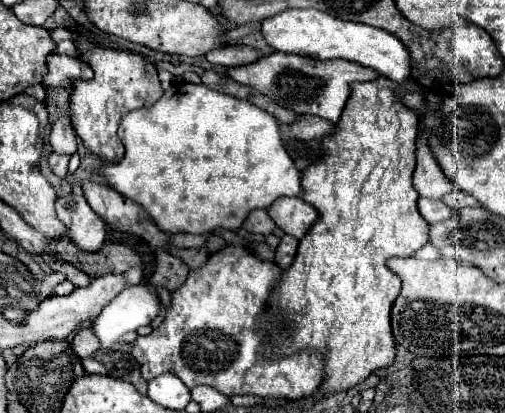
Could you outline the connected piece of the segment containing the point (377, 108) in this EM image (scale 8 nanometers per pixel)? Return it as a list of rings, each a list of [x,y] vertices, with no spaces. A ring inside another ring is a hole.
[[[377,78],[371,82],[357,82],[351,88],[351,98],[347,100],[347,106],[341,114],[341,120],[337,122],[337,132],[329,138],[323,140],[323,148],[325,148],[325,156],[321,162],[311,164],[303,176],[301,176],[301,184],[303,184],[303,200],[309,202],[311,206],[317,208],[319,212],[319,220],[313,224],[311,232],[305,234],[299,242],[299,250],[297,256],[291,264],[289,270],[283,272],[281,284],[279,288],[273,292],[271,296],[271,304],[275,308],[275,312],[283,318],[287,318],[289,322],[293,322],[293,336],[289,340],[283,342],[283,348],[275,348],[273,356],[279,352],[297,352],[303,348],[317,348],[319,352],[325,354],[325,382],[321,384],[321,392],[325,394],[333,394],[339,390],[349,390],[357,384],[361,384],[371,372],[375,372],[377,368],[383,368],[387,364],[393,362],[395,358],[395,340],[391,336],[391,322],[389,322],[389,314],[391,314],[391,306],[395,302],[395,298],[399,296],[401,290],[401,280],[397,274],[393,274],[387,268],[387,258],[391,256],[413,256],[419,248],[423,248],[429,242],[429,224],[423,220],[423,216],[417,210],[417,198],[419,194],[415,192],[413,184],[411,184],[411,176],[413,176],[413,168],[415,168],[415,140],[417,140],[417,124],[419,118],[413,110],[407,110],[405,104],[401,104],[401,100],[397,98],[399,94],[399,84],[395,84],[389,78]]]

